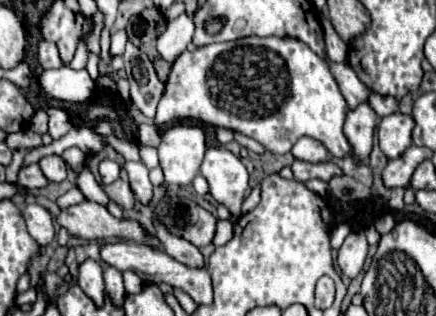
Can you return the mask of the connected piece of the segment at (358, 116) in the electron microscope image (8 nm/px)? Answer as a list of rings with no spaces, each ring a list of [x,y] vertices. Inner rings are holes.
[[[368,102],[360,104],[356,110],[348,112],[344,134],[352,146],[352,158],[358,162],[364,162],[372,152],[372,140],[374,140],[374,128],[376,128],[378,116],[370,112]]]

